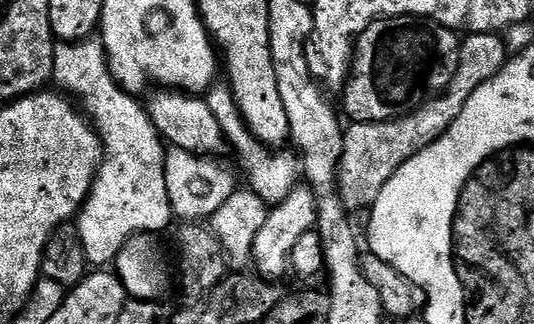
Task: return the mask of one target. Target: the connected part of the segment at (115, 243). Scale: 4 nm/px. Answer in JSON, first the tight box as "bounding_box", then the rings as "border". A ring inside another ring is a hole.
{"bounding_box":[53,39,175,266],"border":[[[101,39],[55,43],[53,83],[77,101],[102,141],[102,158],[90,196],[76,217],[76,227],[87,265],[110,266],[132,237],[159,234],[175,219],[165,170],[168,148],[143,101],[141,104],[137,95],[125,92],[115,82]]]}

